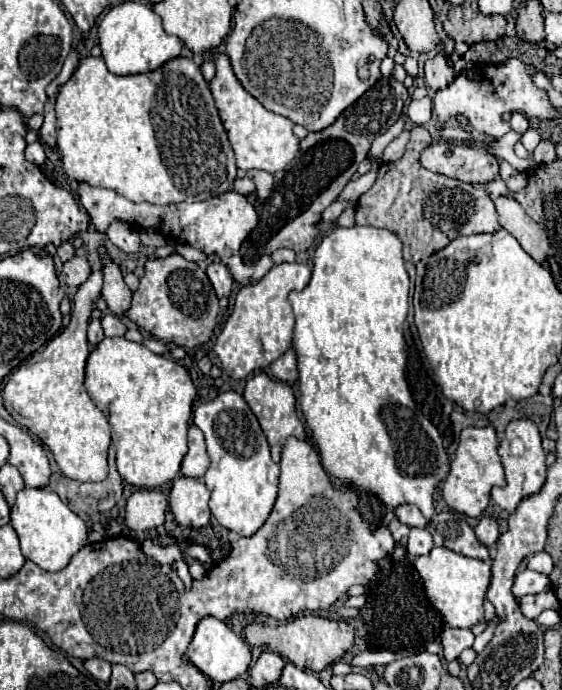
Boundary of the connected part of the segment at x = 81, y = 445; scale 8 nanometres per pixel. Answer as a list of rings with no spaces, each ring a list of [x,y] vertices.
[[[102,269],[94,271],[86,283],[82,283],[72,299],[72,317],[70,323],[40,351],[36,351],[20,367],[8,377],[4,385],[4,407],[14,417],[14,421],[22,427],[26,427],[30,433],[38,435],[42,443],[56,455],[56,463],[60,471],[68,479],[76,481],[104,481],[108,475],[108,445],[110,445],[110,423],[104,417],[104,413],[92,403],[88,391],[84,389],[84,371],[86,371],[86,359],[90,355],[88,339],[86,339],[86,327],[92,317],[92,311],[96,309],[96,301],[102,295]]]

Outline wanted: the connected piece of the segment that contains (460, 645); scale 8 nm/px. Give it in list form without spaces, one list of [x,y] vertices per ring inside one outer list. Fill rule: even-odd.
[[[446,627],[440,637],[442,637],[444,659],[446,661],[454,661],[474,641],[474,635],[472,635],[470,629],[452,629],[452,627]]]

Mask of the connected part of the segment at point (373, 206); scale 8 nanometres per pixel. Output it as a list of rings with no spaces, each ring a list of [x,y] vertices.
[[[424,127],[410,131],[406,153],[396,163],[384,163],[378,171],[378,179],[370,191],[358,199],[356,225],[370,225],[394,231],[404,245],[404,261],[418,263],[424,257],[444,249],[450,241],[462,235],[496,233],[500,223],[496,209],[482,185],[462,183],[444,175],[436,175],[424,169],[418,161],[420,151],[432,143],[430,133]]]

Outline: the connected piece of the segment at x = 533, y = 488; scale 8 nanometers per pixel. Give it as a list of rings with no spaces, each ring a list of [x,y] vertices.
[[[528,419],[510,421],[506,427],[504,441],[498,447],[498,453],[502,457],[502,465],[504,465],[504,473],[506,473],[506,487],[504,489],[500,489],[500,487],[492,489],[492,499],[500,509],[514,513],[522,499],[536,495],[542,489],[542,485],[546,483],[546,463],[544,463],[546,455],[542,451],[540,433],[538,433],[536,425]]]

